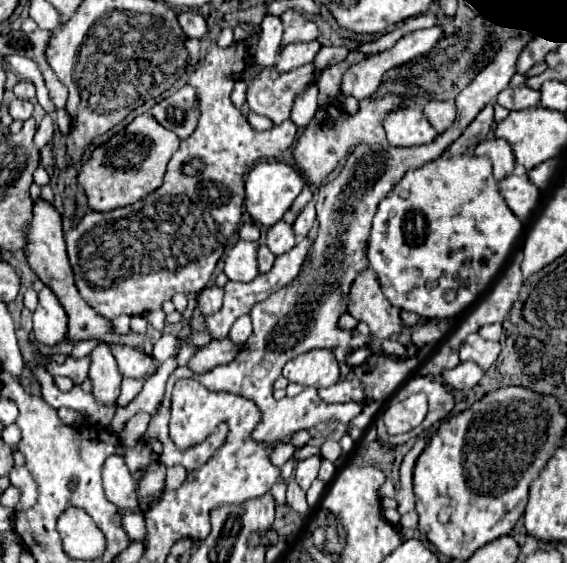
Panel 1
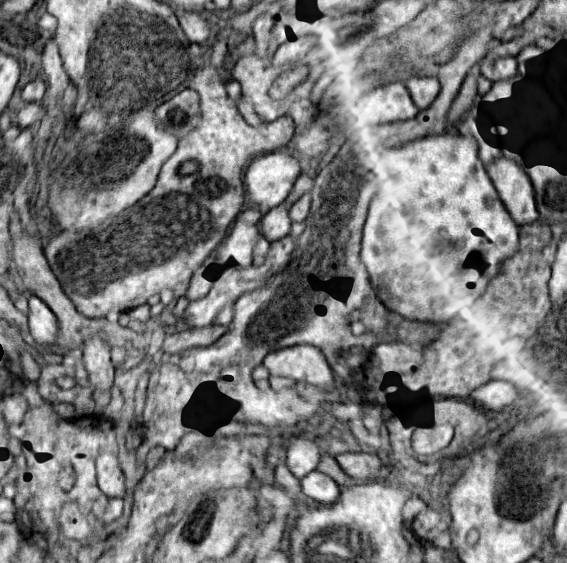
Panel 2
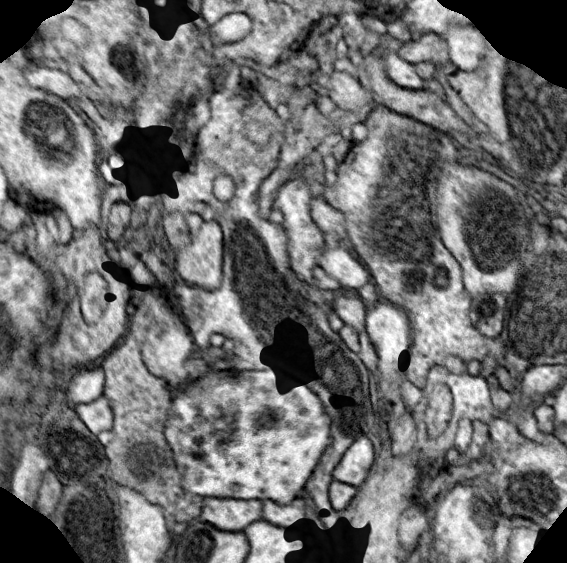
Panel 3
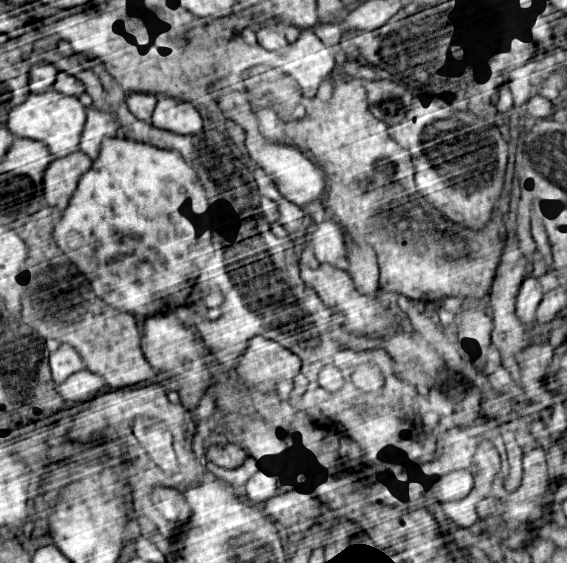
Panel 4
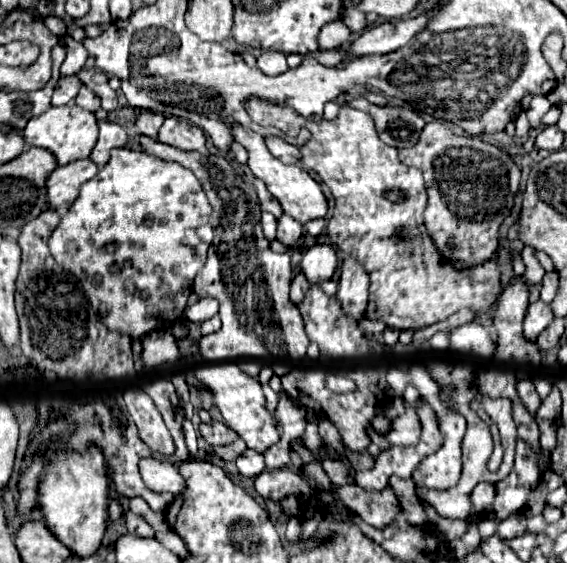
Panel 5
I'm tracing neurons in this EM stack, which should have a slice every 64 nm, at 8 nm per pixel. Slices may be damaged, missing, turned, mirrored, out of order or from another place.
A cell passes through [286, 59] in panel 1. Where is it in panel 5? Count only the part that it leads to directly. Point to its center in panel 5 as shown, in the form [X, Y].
[271, 64]

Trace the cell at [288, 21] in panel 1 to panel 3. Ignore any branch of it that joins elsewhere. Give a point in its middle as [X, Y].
[478, 443]

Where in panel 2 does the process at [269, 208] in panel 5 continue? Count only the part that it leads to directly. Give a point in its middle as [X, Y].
[303, 184]

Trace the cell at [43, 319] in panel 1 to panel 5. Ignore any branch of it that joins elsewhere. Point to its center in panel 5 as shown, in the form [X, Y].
[539, 314]

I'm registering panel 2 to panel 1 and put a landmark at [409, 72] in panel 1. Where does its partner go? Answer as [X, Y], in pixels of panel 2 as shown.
[390, 47]

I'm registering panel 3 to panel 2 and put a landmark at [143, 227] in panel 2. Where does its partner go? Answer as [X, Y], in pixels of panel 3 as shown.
[413, 214]

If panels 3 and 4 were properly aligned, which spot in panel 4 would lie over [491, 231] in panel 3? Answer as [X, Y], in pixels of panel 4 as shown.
[457, 151]

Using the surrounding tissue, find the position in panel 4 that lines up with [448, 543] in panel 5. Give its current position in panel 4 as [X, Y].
[460, 552]

